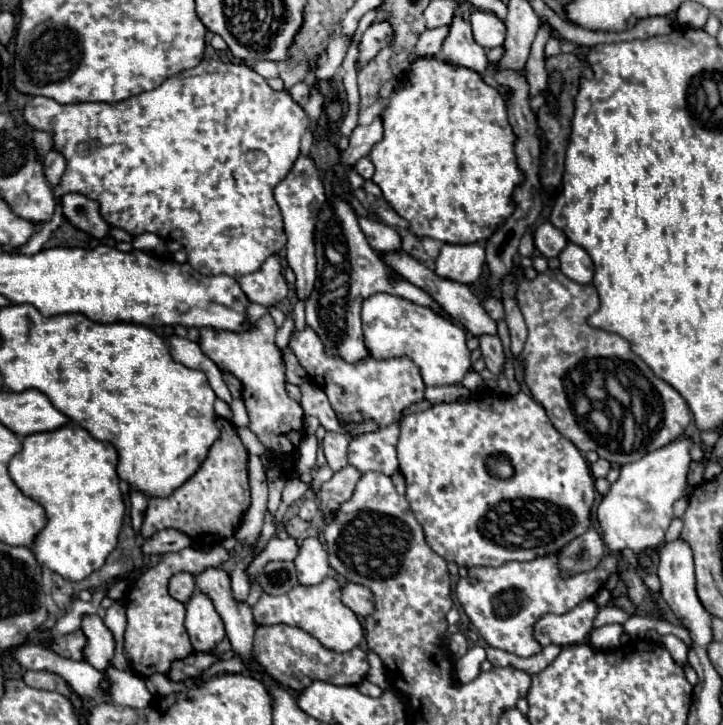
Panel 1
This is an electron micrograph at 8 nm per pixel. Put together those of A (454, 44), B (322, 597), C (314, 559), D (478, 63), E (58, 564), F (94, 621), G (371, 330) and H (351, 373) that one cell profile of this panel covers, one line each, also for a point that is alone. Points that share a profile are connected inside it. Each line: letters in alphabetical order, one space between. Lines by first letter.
A D
B
C
E
F
G
H

